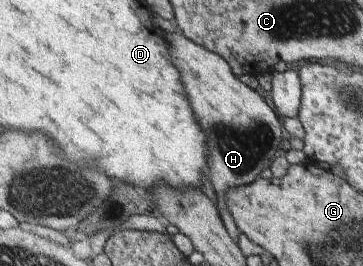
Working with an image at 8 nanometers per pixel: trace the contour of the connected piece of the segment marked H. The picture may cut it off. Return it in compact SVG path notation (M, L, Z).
M167 33L172 63L180 71L180 81L188 95L188 105L198 117L202 131L208 137L207 176L216 190L217 211L230 238L238 245L237 229L228 205L226 193L240 185L249 185L260 177L280 154L285 132L277 116L266 101L254 90L234 76L230 65L220 56L193 43L183 33Z

